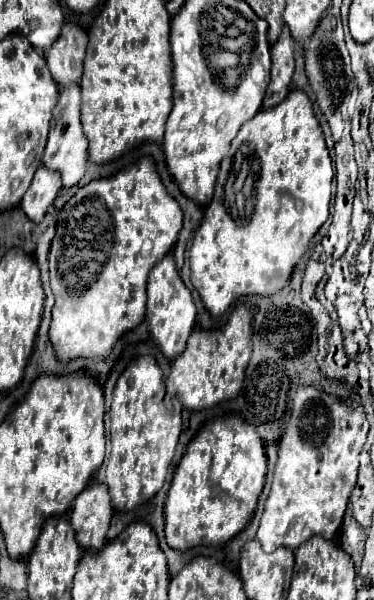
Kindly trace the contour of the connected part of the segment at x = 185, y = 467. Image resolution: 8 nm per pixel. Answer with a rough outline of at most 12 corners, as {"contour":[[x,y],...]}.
{"contour":[[241,414],[201,426],[165,500],[175,550],[251,520],[267,458]]}

